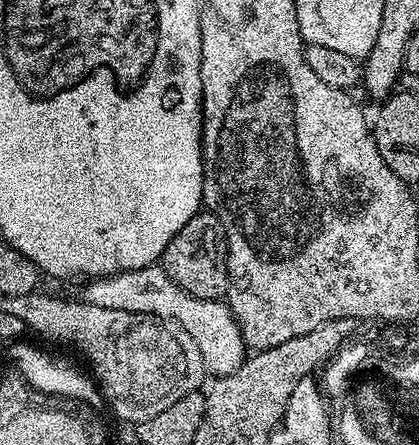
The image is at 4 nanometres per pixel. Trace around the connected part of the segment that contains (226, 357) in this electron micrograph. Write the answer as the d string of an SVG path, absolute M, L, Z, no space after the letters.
M159 263L138 270L126 270L113 276L102 276L87 281L82 300L94 306L111 310L137 312L157 316L180 327L201 350L205 369L213 377L228 376L246 359L246 345L236 319L223 299L207 300L186 294L182 286L174 283Z

